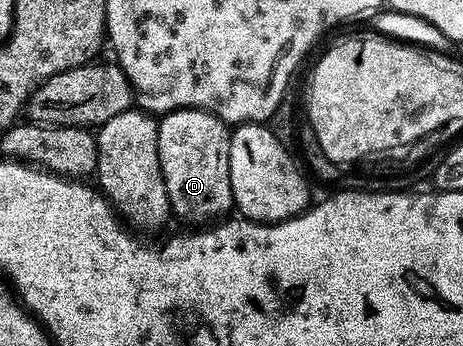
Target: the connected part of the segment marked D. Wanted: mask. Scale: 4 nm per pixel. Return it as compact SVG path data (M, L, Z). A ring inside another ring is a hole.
M176 108L173 112L164 113L157 120L157 134L159 166L163 170L163 182L167 186L172 215L190 220L193 223L190 225L193 226L205 226L210 222L220 221L228 213L225 211L234 207L229 173L230 125L202 108Z

